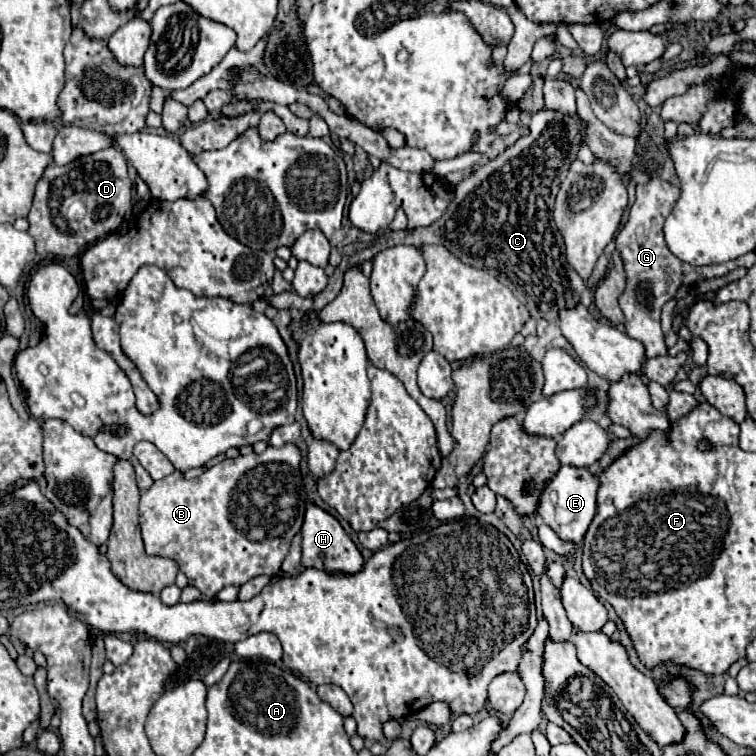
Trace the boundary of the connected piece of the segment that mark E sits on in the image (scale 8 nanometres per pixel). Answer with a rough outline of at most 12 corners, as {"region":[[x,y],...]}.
{"region":[[564,465],[546,483],[536,517],[582,545],[598,481]]}

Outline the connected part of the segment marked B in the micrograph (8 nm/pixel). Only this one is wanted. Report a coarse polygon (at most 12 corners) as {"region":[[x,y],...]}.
{"region":[[296,445],[174,471],[148,555],[212,599],[274,577],[302,527]]}

